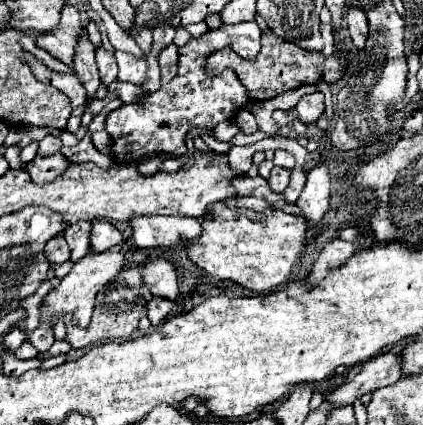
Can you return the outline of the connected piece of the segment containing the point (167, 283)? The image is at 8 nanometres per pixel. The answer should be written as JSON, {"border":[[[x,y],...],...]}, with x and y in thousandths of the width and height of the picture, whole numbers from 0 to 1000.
{"border":[[[390,607],[348,616],[343,631],[333,635],[333,649],[338,649],[338,673],[348,673],[362,696],[381,696],[395,706],[414,706],[423,696],[414,626]]]}

